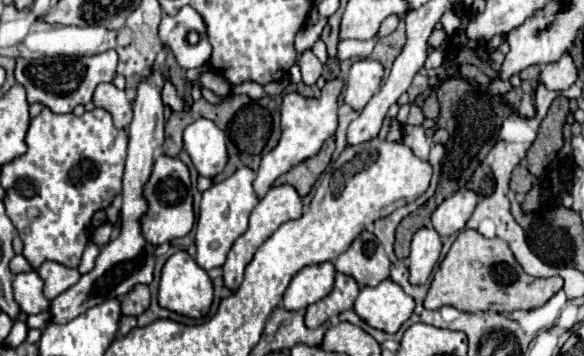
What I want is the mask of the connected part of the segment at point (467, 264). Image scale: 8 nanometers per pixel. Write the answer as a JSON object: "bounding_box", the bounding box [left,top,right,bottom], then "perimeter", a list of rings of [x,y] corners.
{"bounding_box":[424,229,562,313],"perimeter":[[[462,229],[452,243],[448,255],[440,263],[424,299],[426,309],[440,309],[444,305],[460,311],[498,311],[510,313],[516,309],[536,309],[562,289],[562,277],[538,279],[524,273],[506,241],[494,237],[486,239],[474,229]]]}

